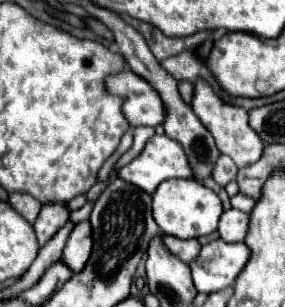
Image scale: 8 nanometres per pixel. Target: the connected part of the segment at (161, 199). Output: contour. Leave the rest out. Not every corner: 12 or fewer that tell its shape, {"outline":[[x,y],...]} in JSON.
{"outline":[[167,179],[153,193],[165,235],[209,235],[221,199],[193,179]]}

